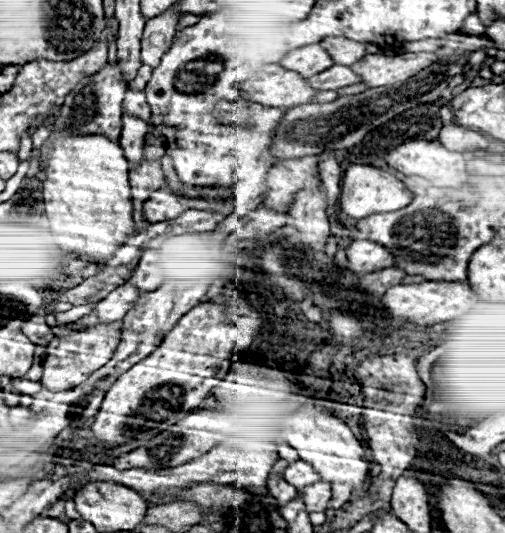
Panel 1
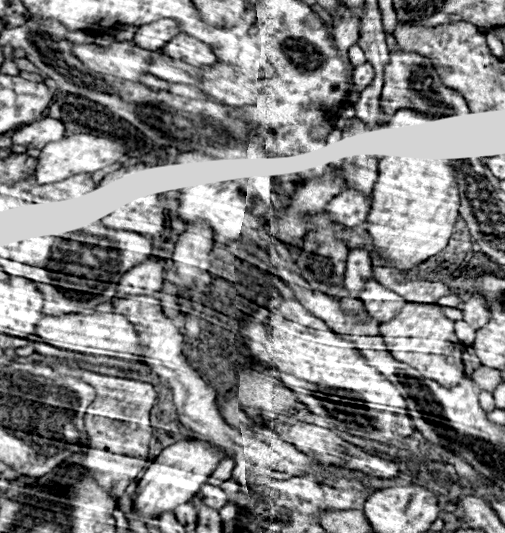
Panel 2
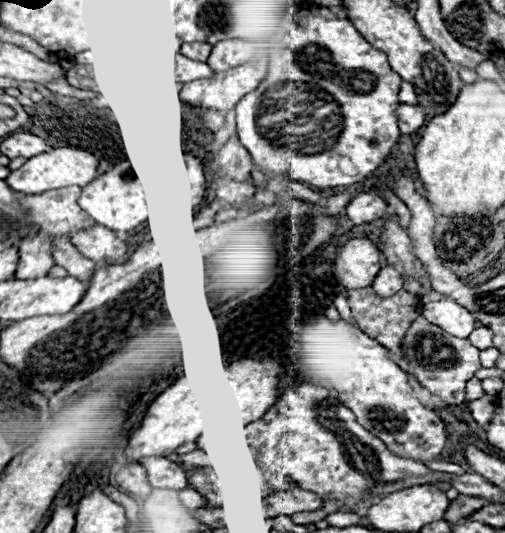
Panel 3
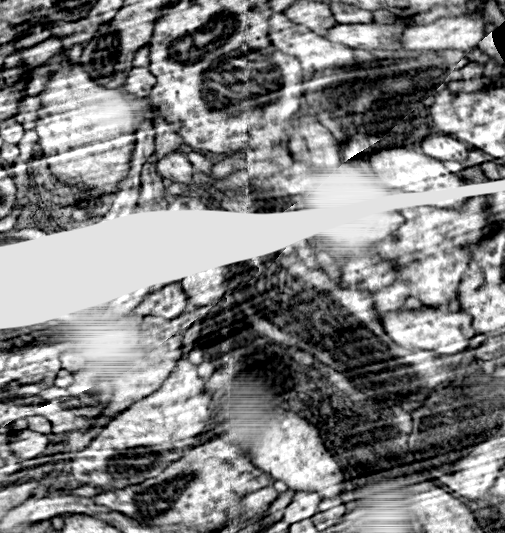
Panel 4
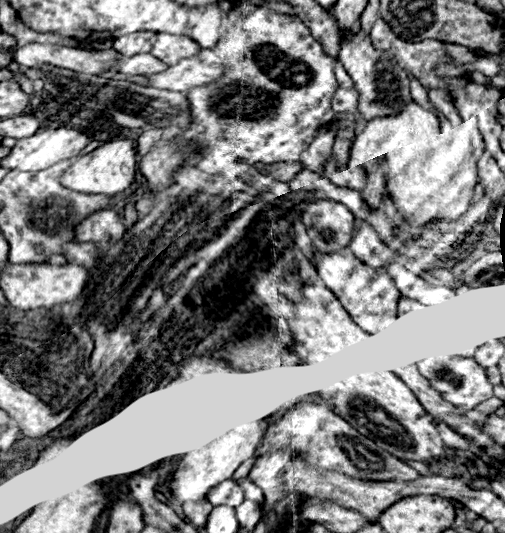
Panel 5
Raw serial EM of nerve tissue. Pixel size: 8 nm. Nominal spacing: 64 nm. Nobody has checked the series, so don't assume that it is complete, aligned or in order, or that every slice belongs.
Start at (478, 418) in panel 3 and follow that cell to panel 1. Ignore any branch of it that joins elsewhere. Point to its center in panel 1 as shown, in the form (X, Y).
(19, 415)

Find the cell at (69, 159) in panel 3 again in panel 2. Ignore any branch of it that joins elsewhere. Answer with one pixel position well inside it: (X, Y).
(77, 155)

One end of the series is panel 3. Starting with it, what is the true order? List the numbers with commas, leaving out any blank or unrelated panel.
3, 4, 5, 1, 2

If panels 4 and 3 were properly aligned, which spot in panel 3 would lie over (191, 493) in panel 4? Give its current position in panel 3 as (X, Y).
(323, 439)

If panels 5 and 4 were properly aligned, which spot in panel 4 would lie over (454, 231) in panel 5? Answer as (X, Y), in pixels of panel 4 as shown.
(70, 208)

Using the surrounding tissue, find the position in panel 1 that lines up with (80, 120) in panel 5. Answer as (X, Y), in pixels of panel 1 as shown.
(397, 134)

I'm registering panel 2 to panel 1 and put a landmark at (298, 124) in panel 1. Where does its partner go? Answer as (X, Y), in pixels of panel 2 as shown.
(203, 122)

